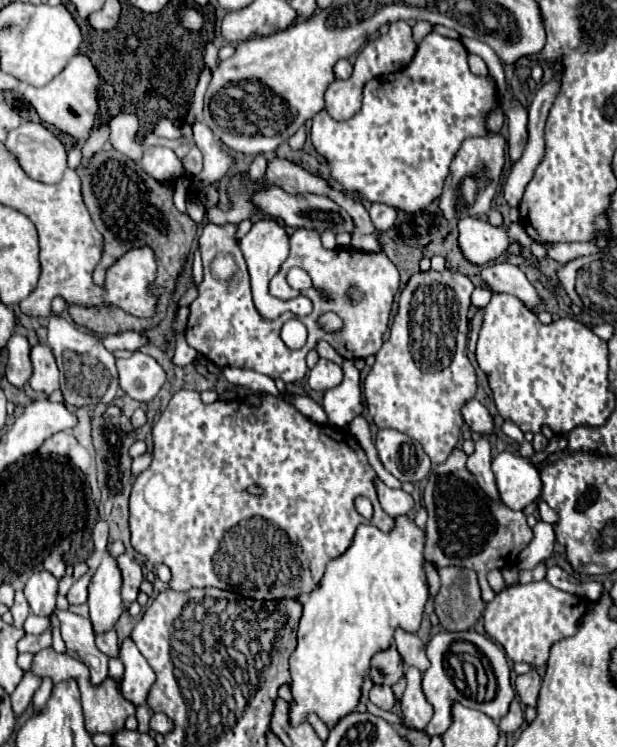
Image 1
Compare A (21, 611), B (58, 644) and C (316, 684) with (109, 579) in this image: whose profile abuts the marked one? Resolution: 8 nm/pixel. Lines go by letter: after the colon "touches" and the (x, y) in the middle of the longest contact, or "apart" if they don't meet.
A: apart
B: apart
C: apart

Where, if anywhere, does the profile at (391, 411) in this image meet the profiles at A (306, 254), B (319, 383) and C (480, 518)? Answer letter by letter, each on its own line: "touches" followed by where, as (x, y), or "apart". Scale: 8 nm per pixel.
A: touches (380, 348)
B: apart
C: touches (445, 459)

